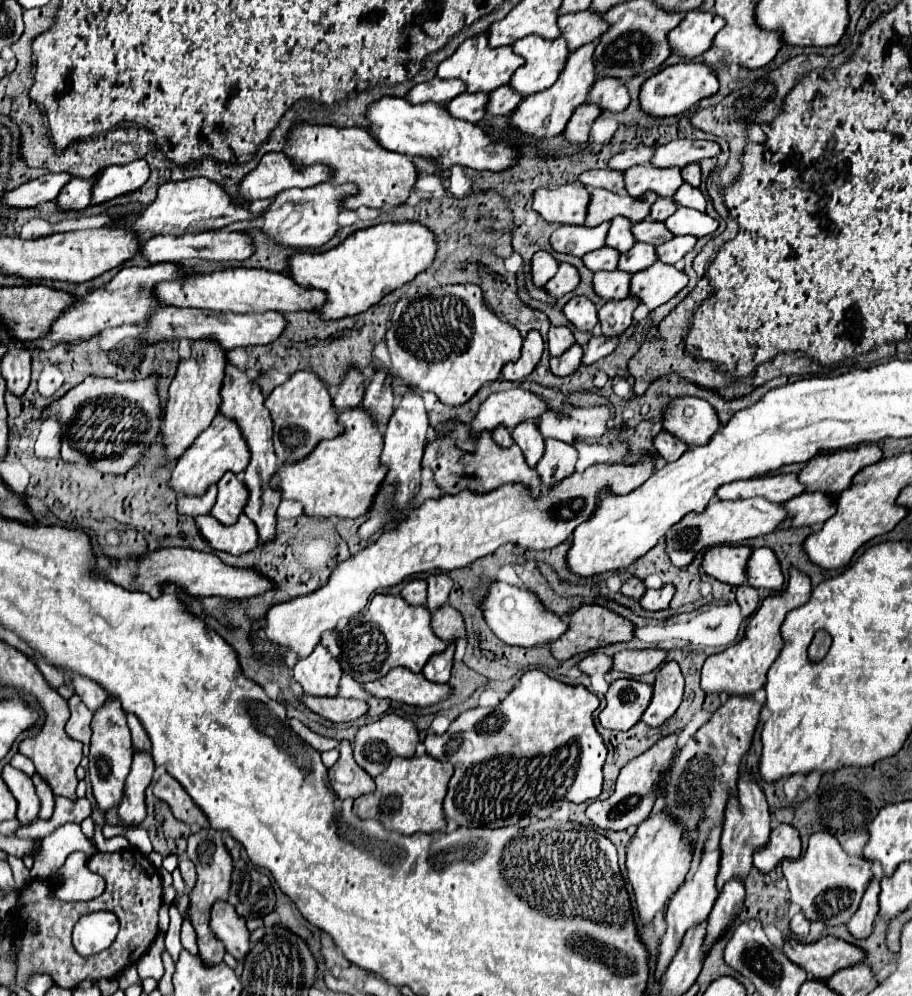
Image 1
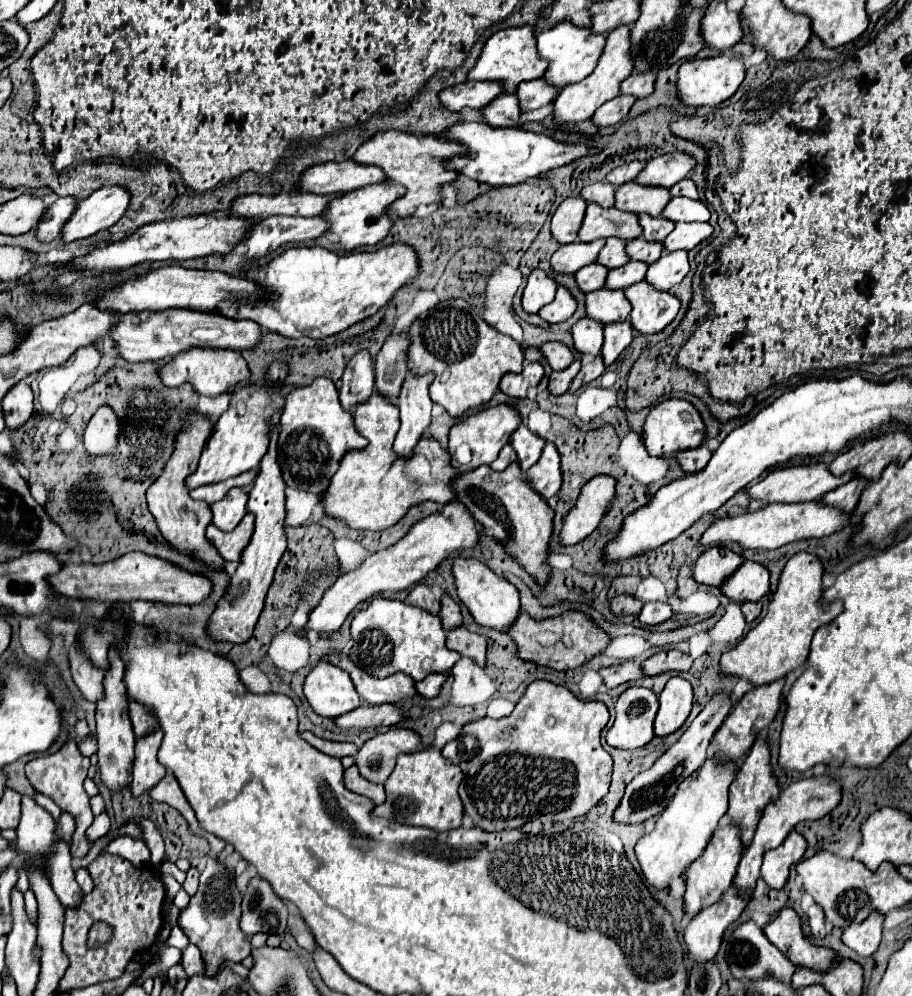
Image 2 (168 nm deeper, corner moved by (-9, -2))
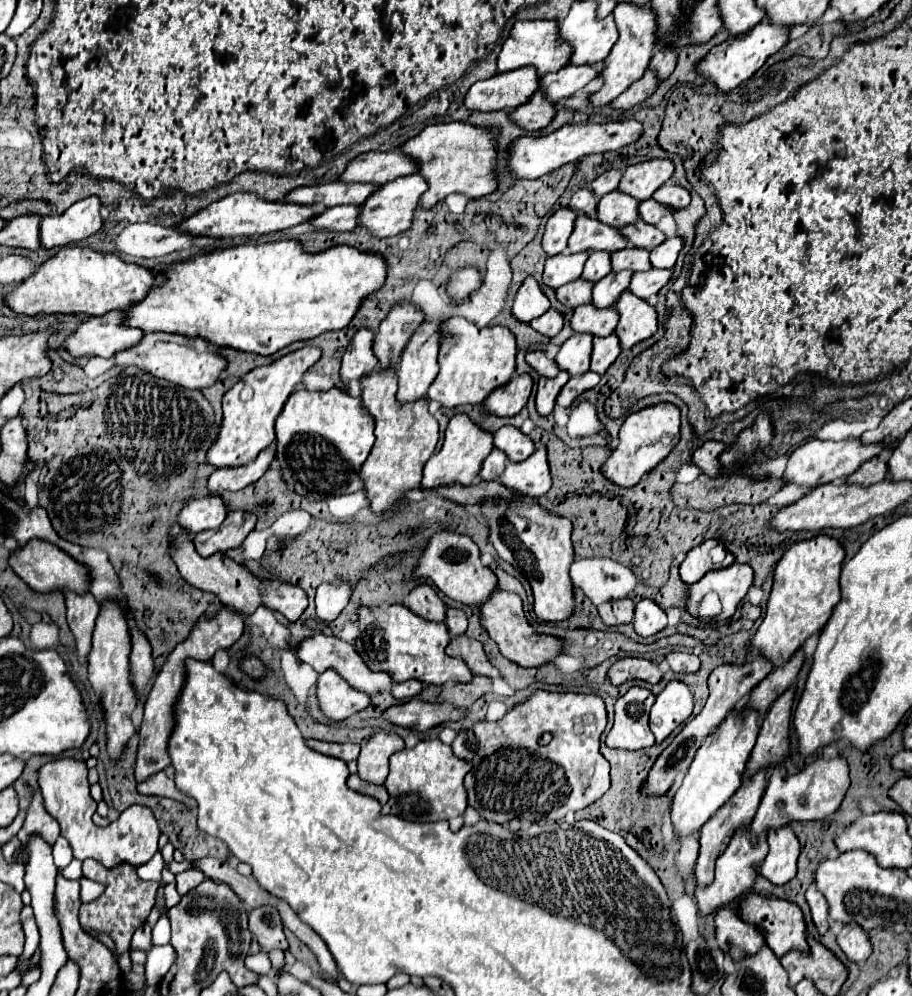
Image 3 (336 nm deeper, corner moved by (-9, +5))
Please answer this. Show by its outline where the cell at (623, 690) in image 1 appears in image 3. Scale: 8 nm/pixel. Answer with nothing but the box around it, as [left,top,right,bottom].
[607,687,655,749]

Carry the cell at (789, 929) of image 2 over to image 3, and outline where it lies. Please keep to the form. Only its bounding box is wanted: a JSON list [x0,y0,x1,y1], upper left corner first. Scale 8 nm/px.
[741,893,809,957]

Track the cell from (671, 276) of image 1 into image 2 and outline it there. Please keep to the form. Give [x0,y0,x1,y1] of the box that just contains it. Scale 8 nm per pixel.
[625,282,679,334]

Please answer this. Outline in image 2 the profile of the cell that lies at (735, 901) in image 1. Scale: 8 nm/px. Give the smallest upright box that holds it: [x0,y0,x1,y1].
[735,774,841,888]

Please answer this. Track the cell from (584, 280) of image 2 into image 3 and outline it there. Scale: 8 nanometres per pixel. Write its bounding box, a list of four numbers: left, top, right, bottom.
[557,277,593,307]

